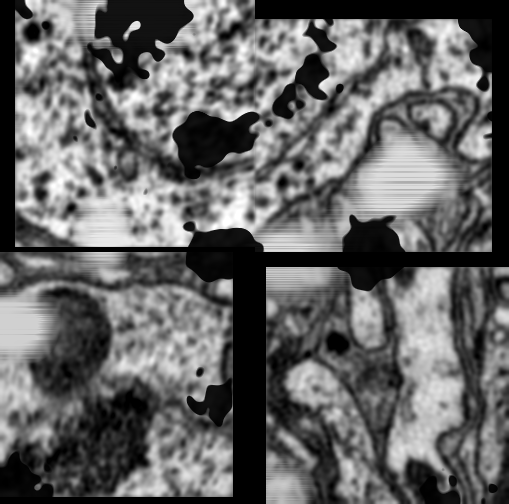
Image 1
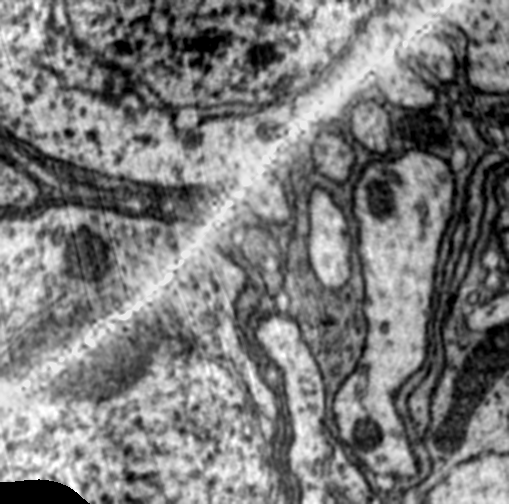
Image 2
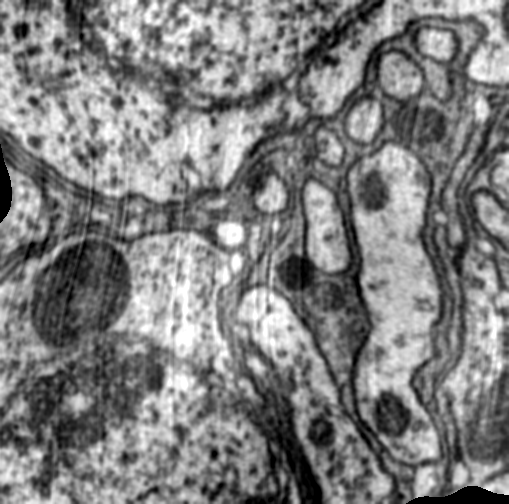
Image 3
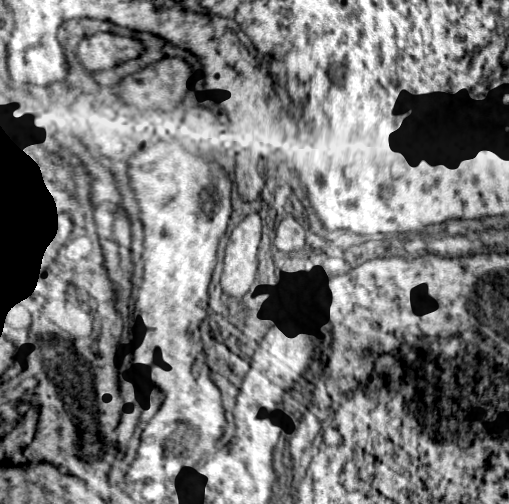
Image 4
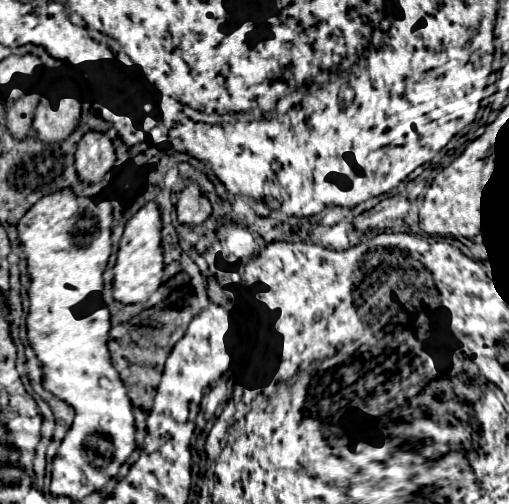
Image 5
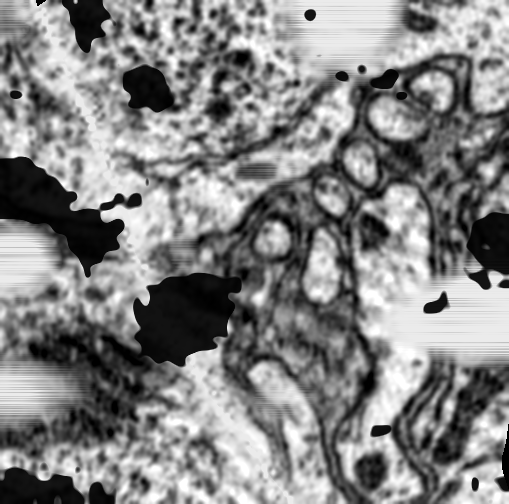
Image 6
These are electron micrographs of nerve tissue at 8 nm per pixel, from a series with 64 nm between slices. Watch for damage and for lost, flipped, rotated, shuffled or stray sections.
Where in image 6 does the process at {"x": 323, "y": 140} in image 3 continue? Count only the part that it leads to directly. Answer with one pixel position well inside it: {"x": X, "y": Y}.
{"x": 331, "y": 196}

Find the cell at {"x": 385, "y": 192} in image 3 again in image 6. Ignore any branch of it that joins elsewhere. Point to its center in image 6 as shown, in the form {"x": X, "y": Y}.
{"x": 388, "y": 238}

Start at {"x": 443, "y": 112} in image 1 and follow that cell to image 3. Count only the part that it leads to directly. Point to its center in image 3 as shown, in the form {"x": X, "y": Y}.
{"x": 432, "y": 42}

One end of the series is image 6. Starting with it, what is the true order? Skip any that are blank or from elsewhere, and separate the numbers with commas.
6, 2, 4, 1, 5, 3

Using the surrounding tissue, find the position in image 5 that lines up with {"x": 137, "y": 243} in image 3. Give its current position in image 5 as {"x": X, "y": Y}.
{"x": 336, "y": 252}

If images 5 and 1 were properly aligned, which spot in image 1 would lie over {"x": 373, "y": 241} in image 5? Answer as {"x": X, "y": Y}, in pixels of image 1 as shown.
{"x": 71, "y": 280}

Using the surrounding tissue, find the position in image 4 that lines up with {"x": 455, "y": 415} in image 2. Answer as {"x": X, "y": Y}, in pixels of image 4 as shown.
{"x": 87, "y": 422}

